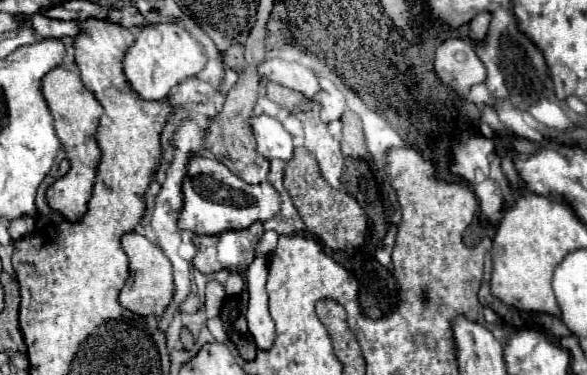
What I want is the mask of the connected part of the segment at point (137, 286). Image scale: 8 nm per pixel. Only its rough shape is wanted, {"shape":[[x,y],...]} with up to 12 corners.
{"shape":[[136,231],[124,233],[130,277],[120,305],[142,317],[172,301],[170,259]]}

